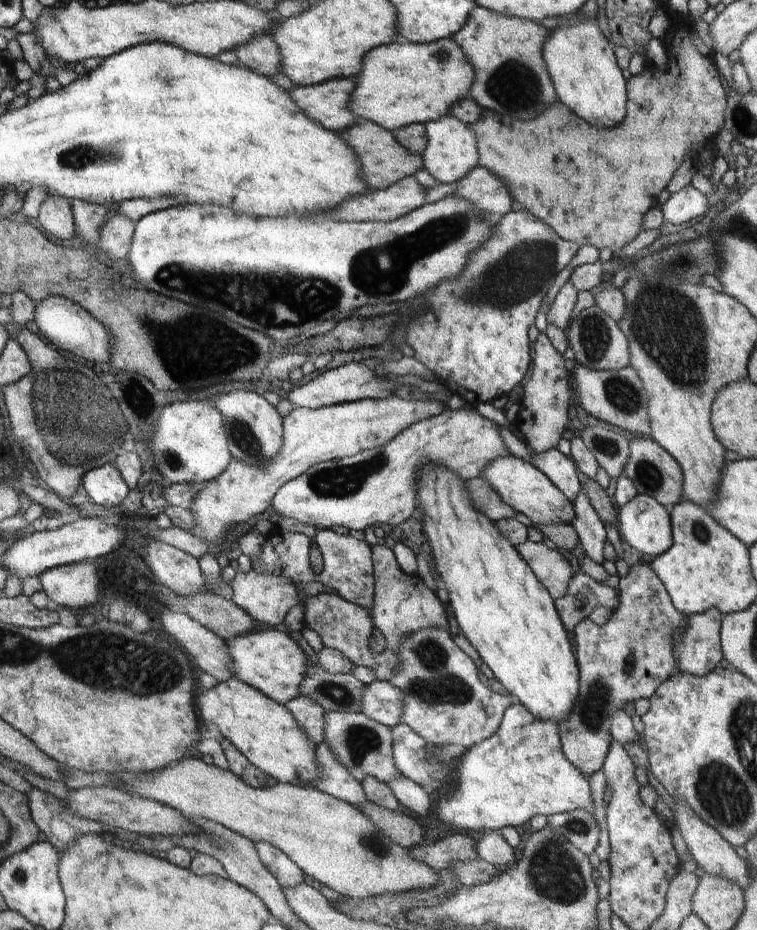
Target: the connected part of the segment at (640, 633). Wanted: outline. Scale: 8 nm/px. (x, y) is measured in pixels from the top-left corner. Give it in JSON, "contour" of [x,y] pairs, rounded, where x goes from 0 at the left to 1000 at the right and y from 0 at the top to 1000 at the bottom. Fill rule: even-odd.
{"contour":[[[844,605],[830,611],[830,617],[819,620],[812,633],[818,642],[818,649],[808,658],[807,667],[799,673],[789,673],[778,665],[771,665],[758,675],[761,688],[761,713],[766,725],[766,744],[761,751],[761,761],[750,770],[750,774],[740,774],[737,789],[741,798],[741,811],[773,838],[791,828],[795,829],[798,817],[803,812],[803,804],[810,798],[806,787],[806,772],[814,763],[820,763],[827,755],[843,753],[843,751],[861,749],[867,740],[889,727],[893,718],[893,710],[888,705],[890,701],[890,686],[898,682],[898,677],[909,671],[906,662],[890,654],[880,637],[880,632],[869,623],[869,619],[857,611]]]}

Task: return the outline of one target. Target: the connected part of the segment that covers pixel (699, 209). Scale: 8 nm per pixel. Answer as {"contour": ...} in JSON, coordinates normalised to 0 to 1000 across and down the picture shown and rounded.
{"contour":[[[909,199],[897,206],[886,209],[882,216],[873,222],[878,239],[898,242],[911,239],[922,232],[930,232],[938,224],[933,210]]]}

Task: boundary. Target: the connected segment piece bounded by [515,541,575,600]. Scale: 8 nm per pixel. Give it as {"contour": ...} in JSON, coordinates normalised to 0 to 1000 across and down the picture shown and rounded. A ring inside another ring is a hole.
{"contour":[[[700,582],[684,585],[680,589],[731,645],[748,641],[748,632],[760,617],[744,594]]]}

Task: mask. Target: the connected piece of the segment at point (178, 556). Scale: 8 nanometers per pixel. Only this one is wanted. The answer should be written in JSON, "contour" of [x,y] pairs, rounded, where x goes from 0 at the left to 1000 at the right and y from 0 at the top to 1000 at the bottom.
{"contour":[[[196,581],[193,606],[215,630],[238,641],[276,639],[277,630],[267,617],[262,602],[213,582]]]}

